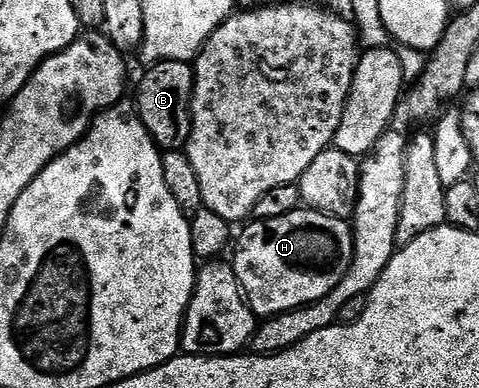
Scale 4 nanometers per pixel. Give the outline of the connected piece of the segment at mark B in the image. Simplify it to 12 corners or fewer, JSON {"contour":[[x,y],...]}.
{"contour":[[155,63],[136,110],[162,151],[190,136],[194,69]]}

